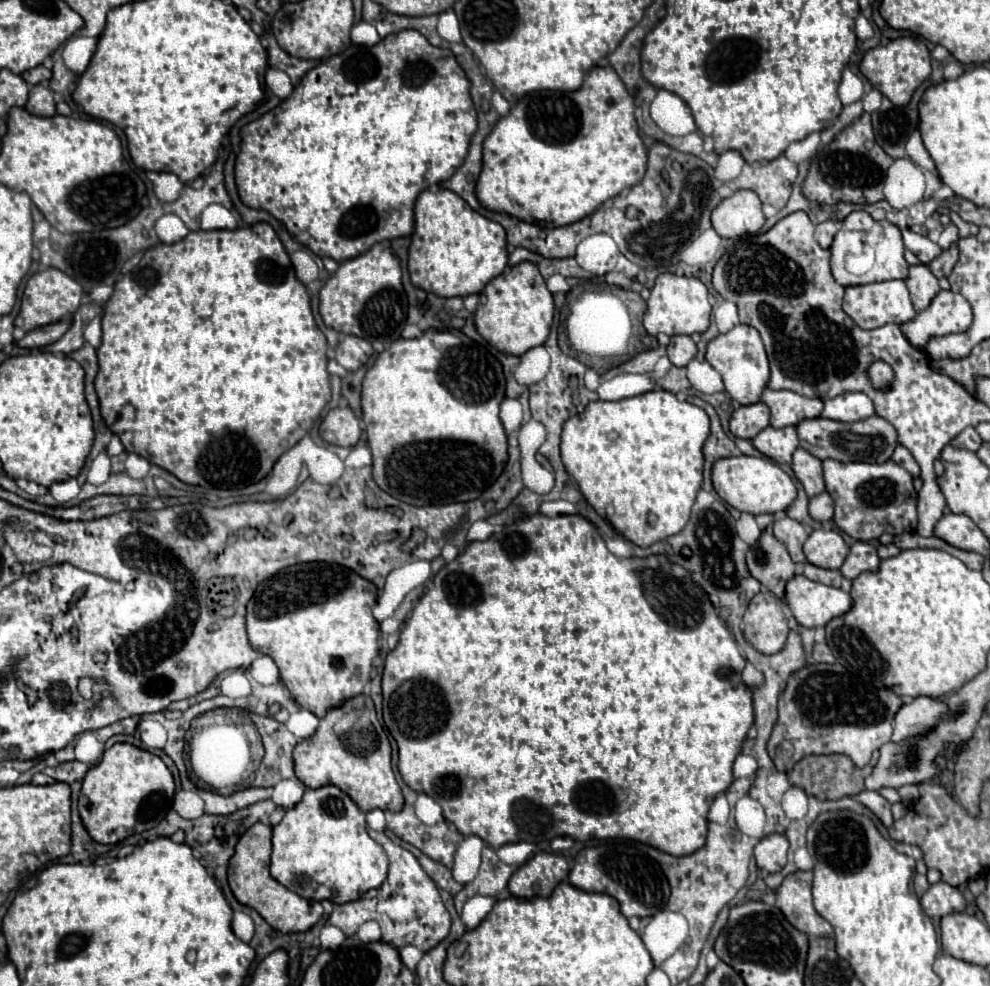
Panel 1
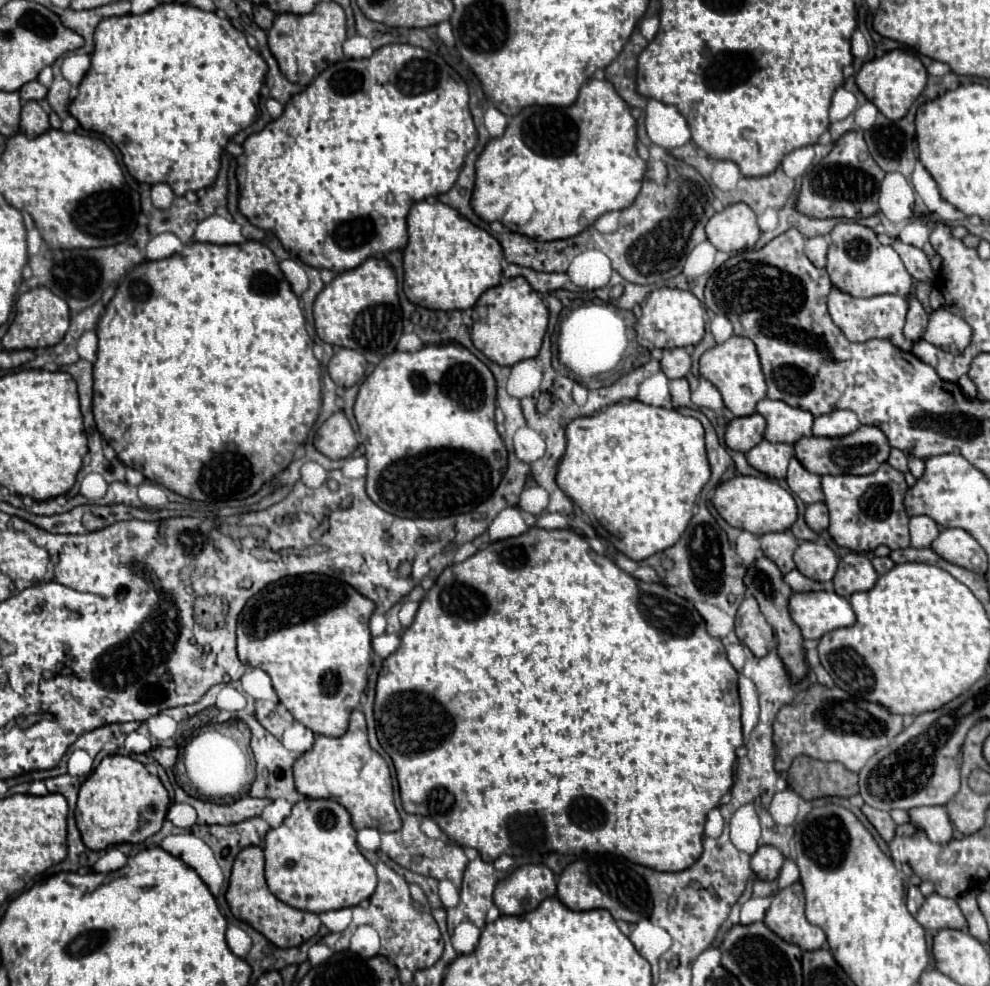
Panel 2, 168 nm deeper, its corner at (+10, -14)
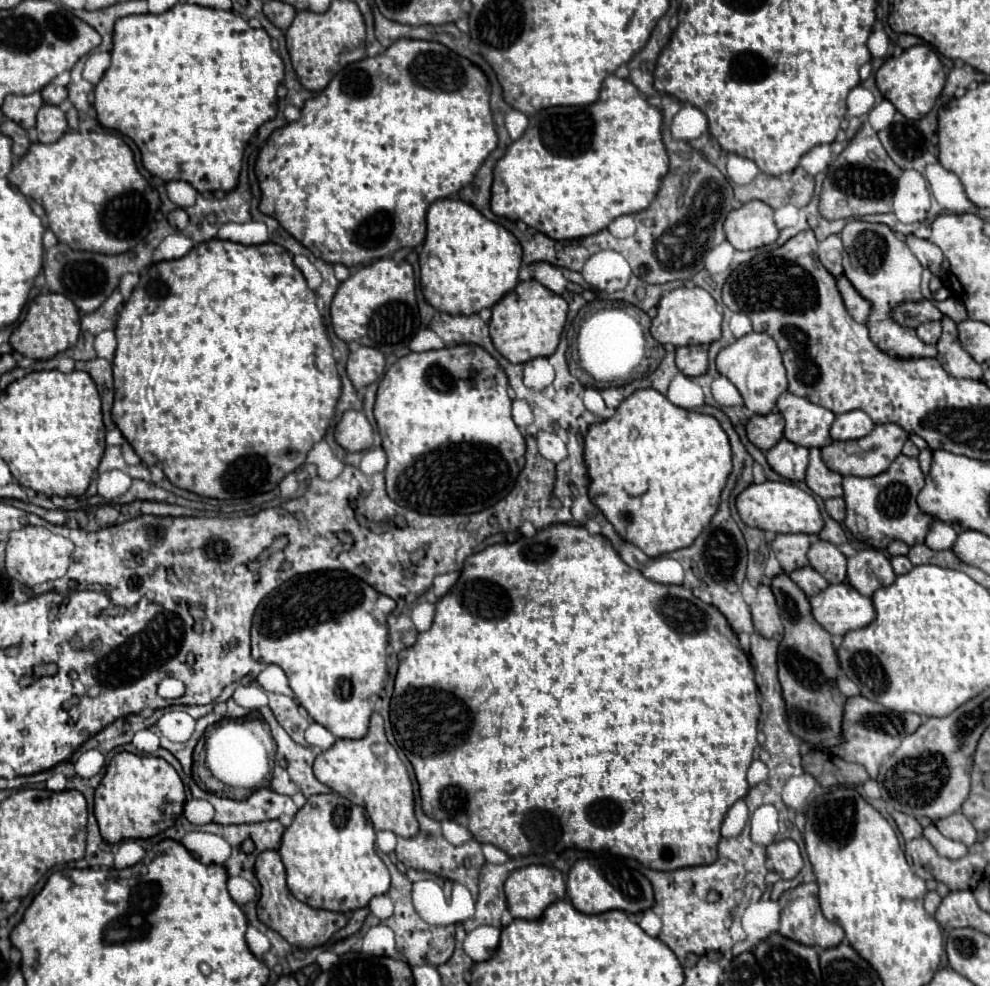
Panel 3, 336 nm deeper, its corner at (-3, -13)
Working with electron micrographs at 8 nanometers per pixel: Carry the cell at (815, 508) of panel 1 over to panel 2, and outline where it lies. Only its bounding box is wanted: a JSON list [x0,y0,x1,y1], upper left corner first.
[806,502,828,532]

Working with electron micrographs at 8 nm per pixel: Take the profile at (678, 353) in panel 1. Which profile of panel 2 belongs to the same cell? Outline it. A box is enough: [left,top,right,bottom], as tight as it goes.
[660,348,690,378]

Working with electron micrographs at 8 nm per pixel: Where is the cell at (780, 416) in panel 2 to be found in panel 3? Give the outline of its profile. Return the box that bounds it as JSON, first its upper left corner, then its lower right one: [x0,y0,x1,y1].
[777,391,835,449]

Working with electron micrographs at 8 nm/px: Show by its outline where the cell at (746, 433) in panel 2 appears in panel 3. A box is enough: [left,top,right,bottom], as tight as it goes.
[745,413,785,451]

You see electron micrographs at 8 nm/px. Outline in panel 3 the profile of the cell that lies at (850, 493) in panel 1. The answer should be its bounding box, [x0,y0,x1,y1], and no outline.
[843,455,931,549]

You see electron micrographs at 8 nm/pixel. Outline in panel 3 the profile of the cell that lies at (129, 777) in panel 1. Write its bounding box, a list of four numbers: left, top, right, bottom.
[95,751,185,843]

